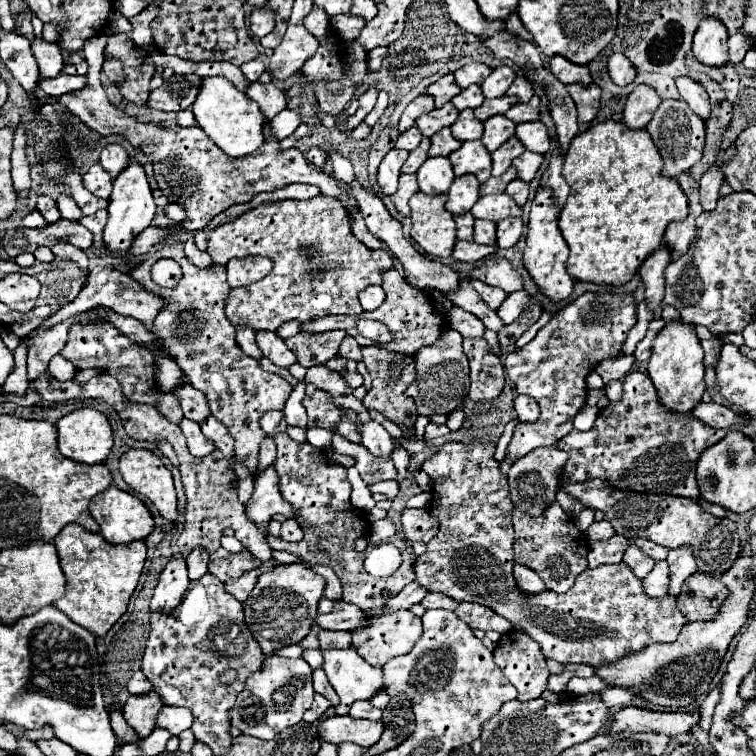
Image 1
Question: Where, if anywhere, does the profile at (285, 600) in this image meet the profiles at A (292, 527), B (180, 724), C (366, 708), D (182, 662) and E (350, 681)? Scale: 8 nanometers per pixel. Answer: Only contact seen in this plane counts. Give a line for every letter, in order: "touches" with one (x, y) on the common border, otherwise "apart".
A: apart
B: apart
C: apart
D: touches (251, 632)
E: apart

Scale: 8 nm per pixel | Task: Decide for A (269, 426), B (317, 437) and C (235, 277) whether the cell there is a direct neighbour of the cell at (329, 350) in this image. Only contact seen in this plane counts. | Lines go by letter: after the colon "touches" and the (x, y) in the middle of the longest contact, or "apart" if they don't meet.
A: apart
B: apart
C: apart

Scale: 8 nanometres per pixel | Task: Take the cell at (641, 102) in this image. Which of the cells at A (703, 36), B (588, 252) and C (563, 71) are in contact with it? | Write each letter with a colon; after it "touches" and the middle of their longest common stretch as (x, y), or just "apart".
A: apart
B: touches (632, 128)
C: apart

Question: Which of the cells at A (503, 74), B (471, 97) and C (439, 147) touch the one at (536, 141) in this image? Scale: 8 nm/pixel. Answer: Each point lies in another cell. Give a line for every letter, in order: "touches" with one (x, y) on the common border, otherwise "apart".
A: apart
B: apart
C: apart

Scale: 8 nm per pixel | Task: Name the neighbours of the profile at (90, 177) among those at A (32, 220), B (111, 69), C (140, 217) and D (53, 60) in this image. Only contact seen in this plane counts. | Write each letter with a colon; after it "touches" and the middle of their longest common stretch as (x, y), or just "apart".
A: apart
B: apart
C: touches (112, 189)
D: apart

